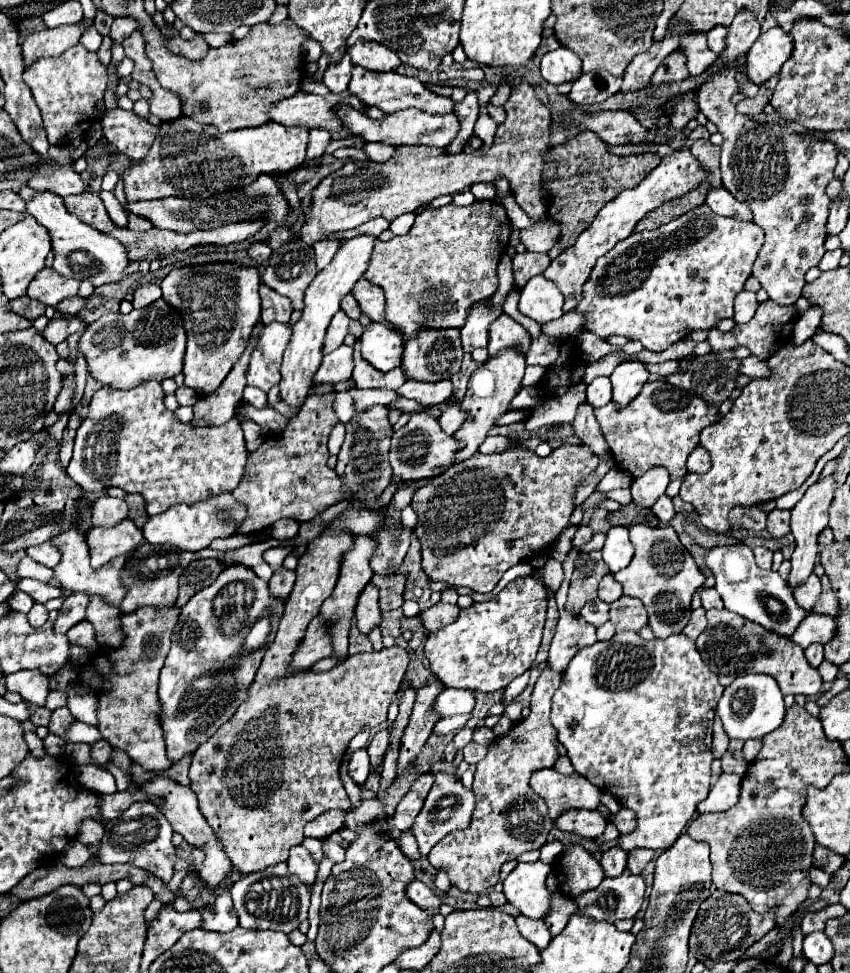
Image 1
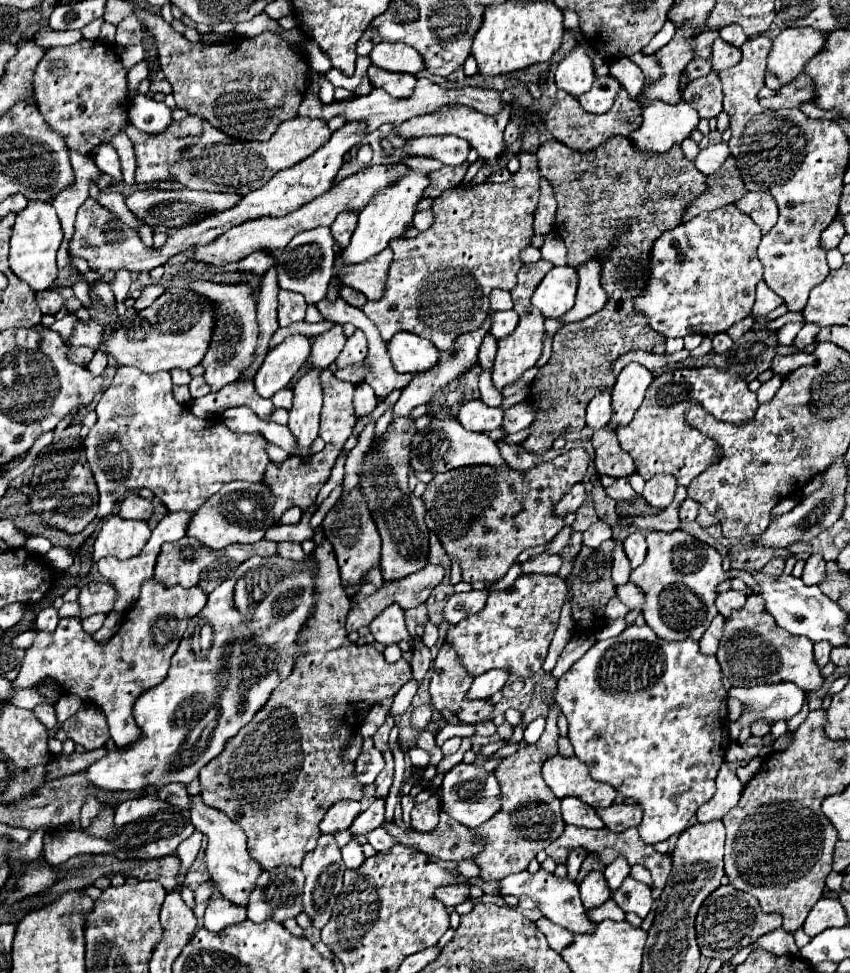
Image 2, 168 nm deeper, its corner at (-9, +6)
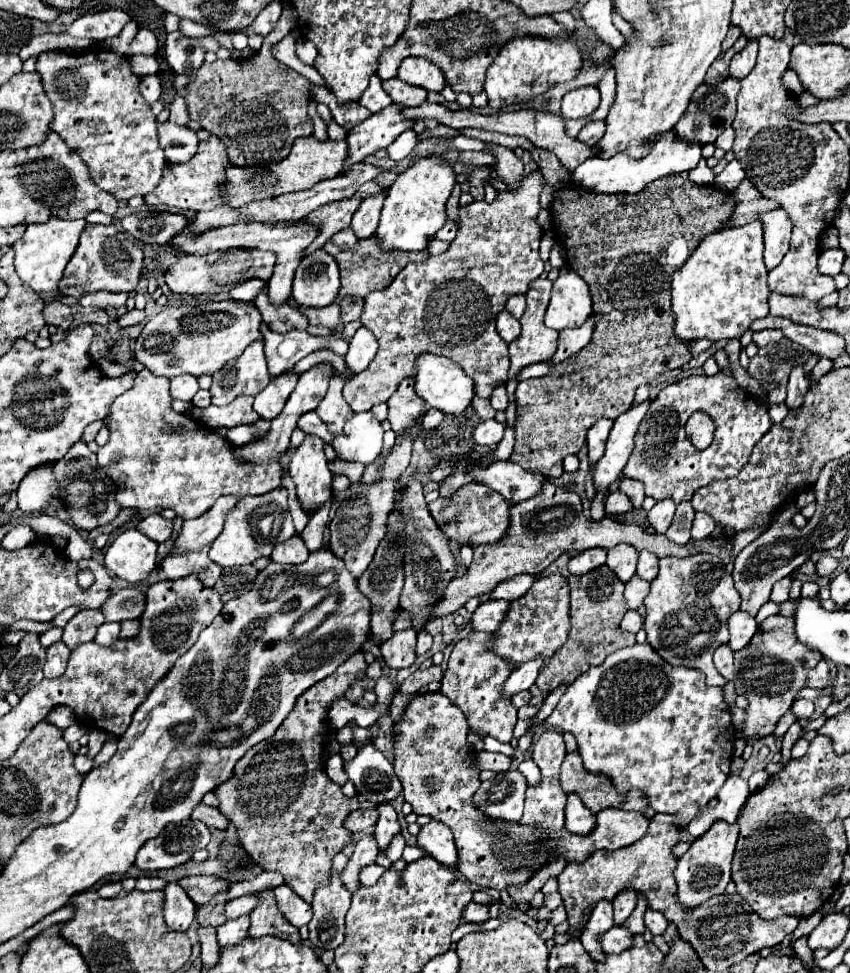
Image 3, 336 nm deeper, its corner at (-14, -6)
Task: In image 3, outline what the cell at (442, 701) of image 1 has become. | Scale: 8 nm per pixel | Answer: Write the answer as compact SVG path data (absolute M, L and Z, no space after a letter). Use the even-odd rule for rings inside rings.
M541 659L523 663L521 667L517 667L517 669L507 677L507 681L503 683L503 695L513 697L515 693L529 689L529 687L535 683L537 675L539 675L539 667L541 667Z

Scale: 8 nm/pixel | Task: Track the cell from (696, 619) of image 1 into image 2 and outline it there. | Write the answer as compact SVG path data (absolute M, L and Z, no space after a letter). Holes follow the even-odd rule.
M718 615L718 617L714 617L712 625L706 629L706 633L702 637L702 643L700 643L702 653L716 655L718 645L720 645L720 637L722 637L722 631L724 631L724 617Z

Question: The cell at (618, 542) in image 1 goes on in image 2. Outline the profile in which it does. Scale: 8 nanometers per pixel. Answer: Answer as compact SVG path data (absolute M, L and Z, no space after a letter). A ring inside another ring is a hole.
M632 533L626 541L624 541L624 549L626 549L626 555L632 563L632 567L640 567L646 559L646 539L642 533Z

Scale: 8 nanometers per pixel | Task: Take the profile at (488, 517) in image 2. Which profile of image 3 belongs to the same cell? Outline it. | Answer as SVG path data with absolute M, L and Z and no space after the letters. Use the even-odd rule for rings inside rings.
M467 483L467 485L459 487L451 497L445 497L445 499L439 497L429 503L429 513L435 519L435 523L439 525L439 529L451 541L459 543L459 547L493 545L499 539L507 537L509 511L511 511L511 505L503 497L499 497L499 493L495 493L493 489L489 489L487 485L481 485L481 483Z

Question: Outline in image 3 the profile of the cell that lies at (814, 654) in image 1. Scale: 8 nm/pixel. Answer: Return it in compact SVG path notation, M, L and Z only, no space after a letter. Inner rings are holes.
M825 659L819 661L819 665L809 673L807 677L807 687L815 687L815 689L825 689L829 685L829 665Z

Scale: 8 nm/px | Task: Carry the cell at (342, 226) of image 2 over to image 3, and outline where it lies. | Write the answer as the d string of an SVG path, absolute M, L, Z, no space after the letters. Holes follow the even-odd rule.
M385 195L367 197L361 203L361 207L355 211L353 221L351 221L351 229L355 231L355 235L359 239L369 239L375 233L377 223L379 223L379 213L383 207L383 199L385 199Z

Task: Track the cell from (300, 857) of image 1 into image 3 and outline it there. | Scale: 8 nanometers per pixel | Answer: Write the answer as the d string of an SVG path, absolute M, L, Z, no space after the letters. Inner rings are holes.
M337 853L333 857L331 883L319 885L313 897L313 919L309 921L309 941L315 949L335 949L345 937L345 915L351 903L351 893L341 883L341 873L347 857Z

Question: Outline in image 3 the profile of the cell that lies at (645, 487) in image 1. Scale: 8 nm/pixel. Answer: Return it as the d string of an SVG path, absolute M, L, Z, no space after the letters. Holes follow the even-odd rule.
M663 499L663 501L655 503L655 507L649 511L647 519L657 533L665 533L673 521L673 513L675 513L675 503L671 499Z

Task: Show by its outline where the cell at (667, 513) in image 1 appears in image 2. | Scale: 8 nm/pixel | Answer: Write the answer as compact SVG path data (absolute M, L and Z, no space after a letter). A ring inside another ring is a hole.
M686 499L684 503L682 503L682 507L680 507L680 519L682 519L682 523L692 523L694 519L696 519L696 515L698 515L698 503L694 501L694 499Z

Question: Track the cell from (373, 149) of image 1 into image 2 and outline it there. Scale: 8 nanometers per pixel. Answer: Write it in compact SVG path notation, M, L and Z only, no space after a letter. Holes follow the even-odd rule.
M428 135L420 139L410 139L406 151L410 155L424 155L442 161L444 165L462 165L468 157L471 146L466 139L454 135Z

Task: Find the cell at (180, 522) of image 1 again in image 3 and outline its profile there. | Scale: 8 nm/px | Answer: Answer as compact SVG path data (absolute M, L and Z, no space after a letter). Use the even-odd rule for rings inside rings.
M277 487L265 495L241 497L239 505L231 513L227 513L223 533L211 543L209 557L221 567L249 565L263 555L271 555L277 543L285 543L293 535L295 535L295 527L287 507L287 491L283 487Z

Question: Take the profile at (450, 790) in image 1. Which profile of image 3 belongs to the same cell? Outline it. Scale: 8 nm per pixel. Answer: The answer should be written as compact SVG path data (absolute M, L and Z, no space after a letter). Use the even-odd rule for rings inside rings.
M519 771L497 773L495 779L481 781L475 793L475 807L489 819L517 823L523 813L525 789L527 781Z

